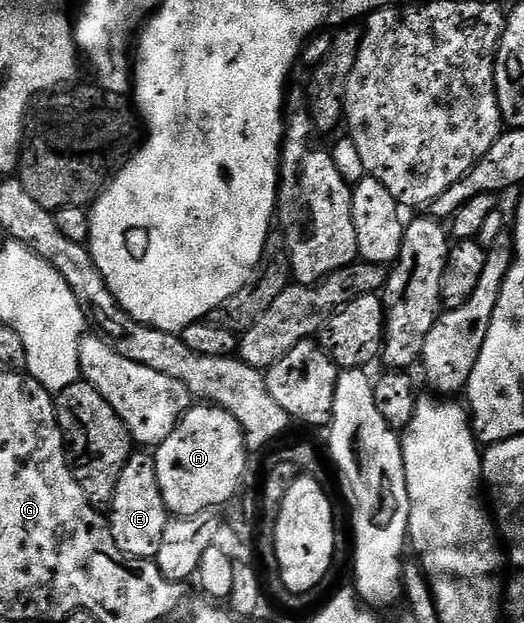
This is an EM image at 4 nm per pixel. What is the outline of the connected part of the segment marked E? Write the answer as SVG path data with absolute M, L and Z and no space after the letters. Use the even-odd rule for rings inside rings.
M147 452L132 453L125 464L125 472L121 472L121 480L117 480L117 492L109 507L109 525L117 548L129 556L154 560L168 521L161 488L157 484L154 457Z

